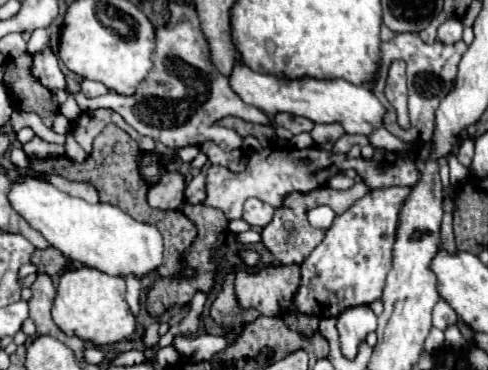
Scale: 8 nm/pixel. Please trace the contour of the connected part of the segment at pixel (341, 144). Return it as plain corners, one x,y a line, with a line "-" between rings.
343,134
343,136
335,142
333,152
349,152
349,148
351,148
353,144
365,146
367,142
369,142
369,140
367,140
365,136
361,136
361,134

